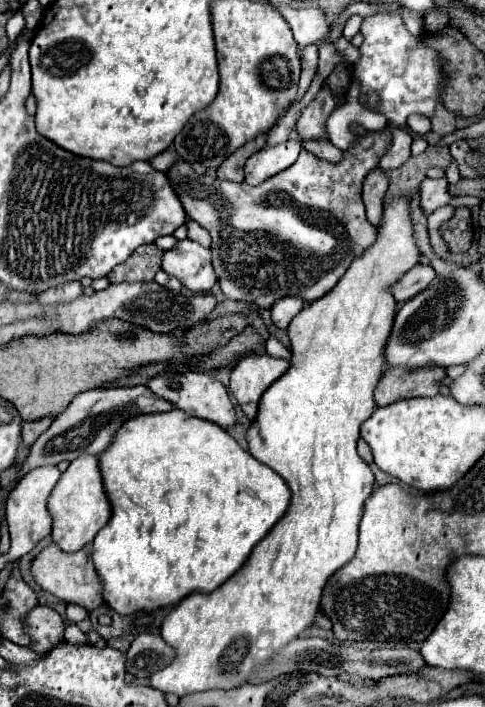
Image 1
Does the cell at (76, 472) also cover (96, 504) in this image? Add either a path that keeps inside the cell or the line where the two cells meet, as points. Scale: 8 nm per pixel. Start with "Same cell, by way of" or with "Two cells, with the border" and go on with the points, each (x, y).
Same cell, by way of (89, 499)

